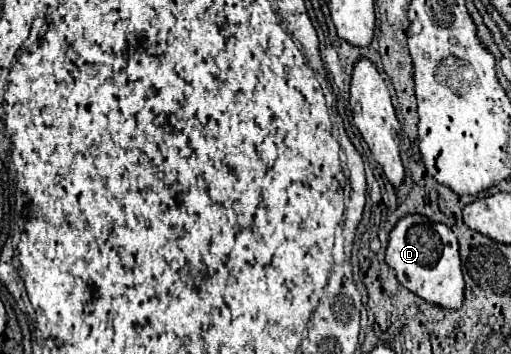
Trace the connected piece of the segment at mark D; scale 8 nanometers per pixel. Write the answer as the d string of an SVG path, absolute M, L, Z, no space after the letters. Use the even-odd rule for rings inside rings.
M404 215L390 231L386 247L386 263L394 269L396 279L428 303L458 309L464 301L464 279L460 269L456 235L444 225L424 215Z

